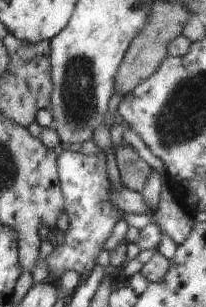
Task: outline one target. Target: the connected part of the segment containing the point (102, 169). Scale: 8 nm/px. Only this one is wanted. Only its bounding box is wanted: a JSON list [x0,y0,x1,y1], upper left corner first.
[46,148,119,282]

